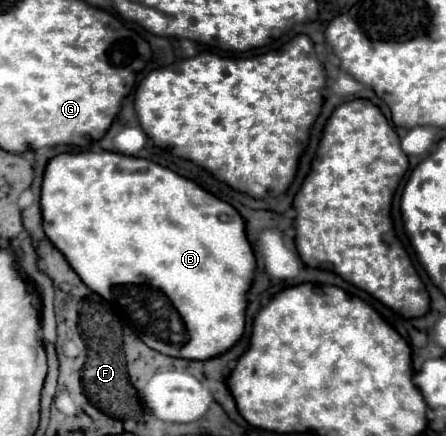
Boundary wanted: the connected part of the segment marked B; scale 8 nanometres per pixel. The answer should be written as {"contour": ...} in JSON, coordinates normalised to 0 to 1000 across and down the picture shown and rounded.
{"contour":[[[182,349],[110,367],[92,431],[92,482],[105,546],[146,583],[177,638],[226,683],[249,688],[276,743],[343,803],[388,821],[469,826],[540,780],[554,670],[576,596],[554,550],[549,505],[518,468],[339,367],[262,349]]]}

